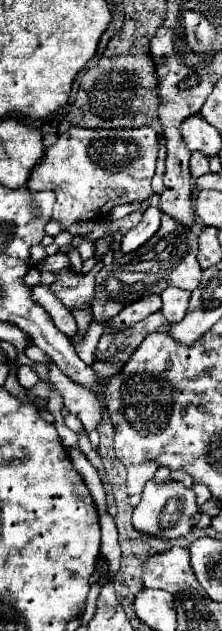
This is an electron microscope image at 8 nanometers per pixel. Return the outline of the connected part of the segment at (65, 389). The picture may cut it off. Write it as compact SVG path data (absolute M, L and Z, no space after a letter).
M50 362L48 370L49 380L57 386L67 410L83 422L87 432L95 430L101 422L101 402L88 388L65 376L54 362Z

